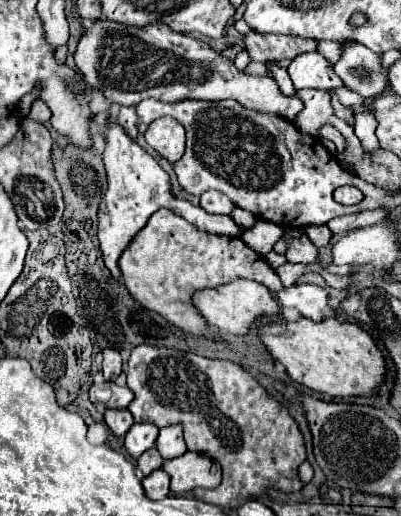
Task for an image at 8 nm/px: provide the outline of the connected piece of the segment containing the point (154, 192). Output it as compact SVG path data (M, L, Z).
M112 123L110 129L106 131L104 167L108 173L108 189L98 207L98 241L104 255L104 265L110 269L114 279L120 279L122 275L118 267L120 255L136 237L136 233L146 225L150 215L162 207L168 207L170 211L174 211L176 215L192 223L196 229L206 231L206 233L230 235L230 237L238 237L242 233L242 229L232 221L232 217L214 217L184 199L176 199L170 193L170 181L168 181L166 171L136 141L126 137L124 129L118 123Z

